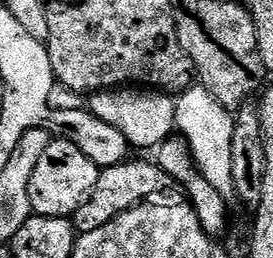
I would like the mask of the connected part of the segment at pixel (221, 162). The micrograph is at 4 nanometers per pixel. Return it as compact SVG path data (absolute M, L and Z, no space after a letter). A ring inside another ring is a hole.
M202 86L186 88L178 93L175 100L175 126L178 135L186 140L191 147L191 156L195 159L195 166L199 175L221 194L221 198L228 202L236 199L235 187L233 186L233 126L235 118L232 109L221 106L209 90Z

